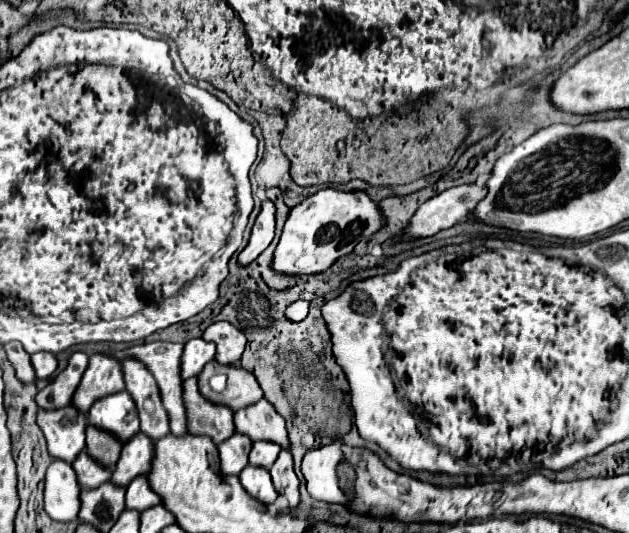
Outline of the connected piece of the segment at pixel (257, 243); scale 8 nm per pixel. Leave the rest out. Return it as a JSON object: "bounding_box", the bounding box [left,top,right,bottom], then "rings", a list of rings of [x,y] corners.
{"bounding_box":[238,200,276,264],"rings":[[[262,200],[262,210],[254,222],[250,242],[248,246],[238,254],[240,264],[248,264],[254,260],[262,250],[266,250],[274,238],[274,226],[276,226],[276,206],[272,200]]]}

